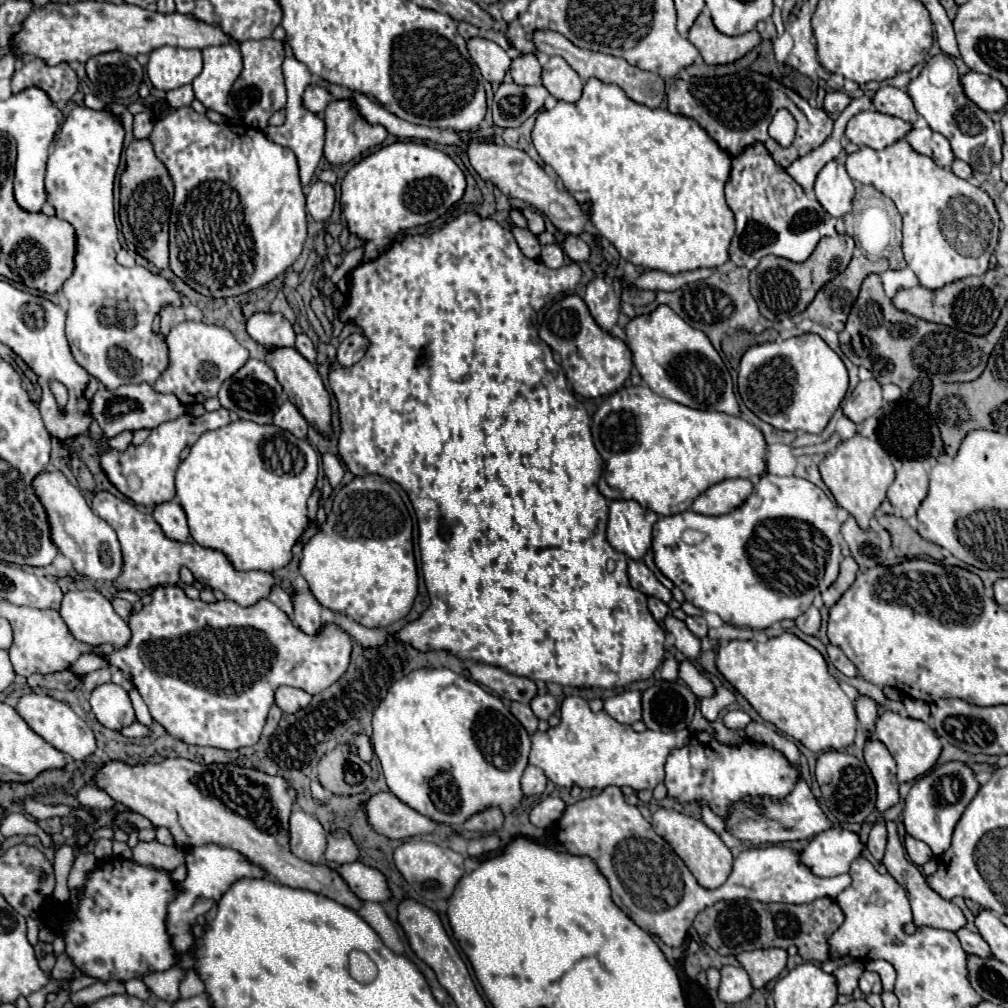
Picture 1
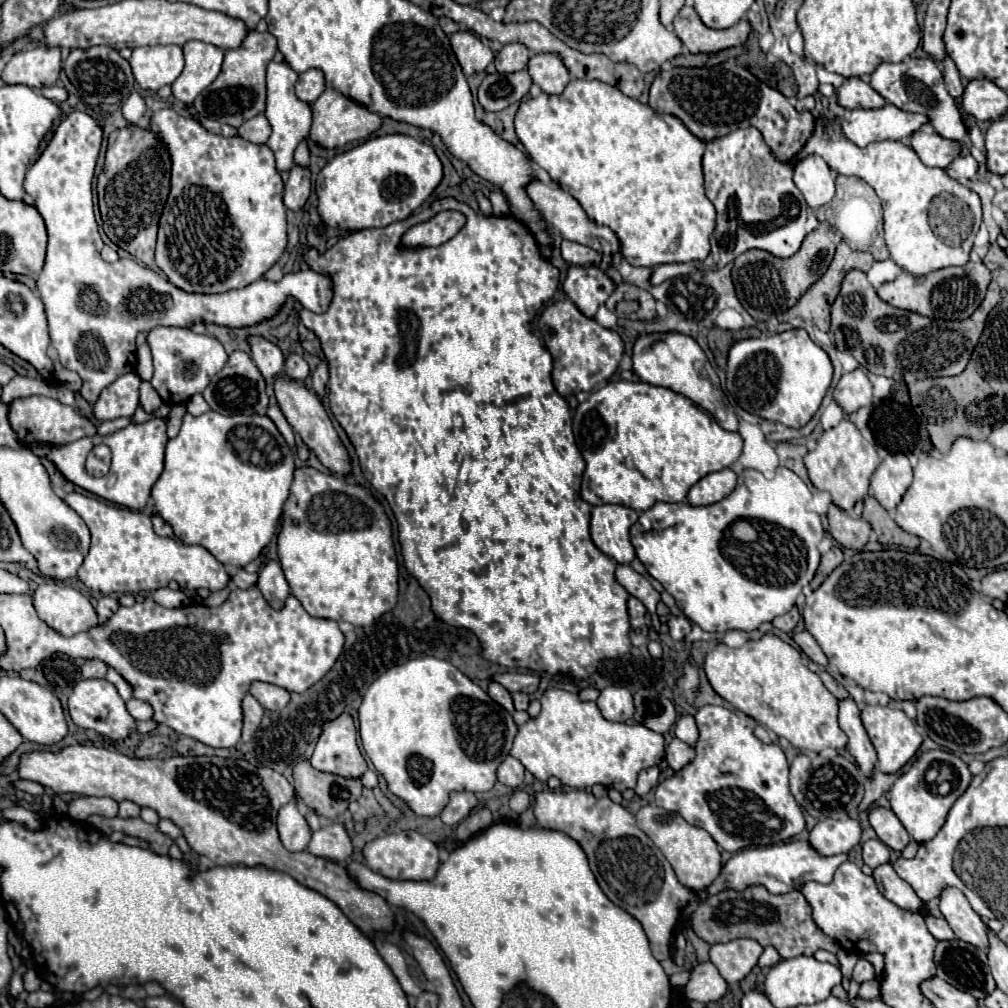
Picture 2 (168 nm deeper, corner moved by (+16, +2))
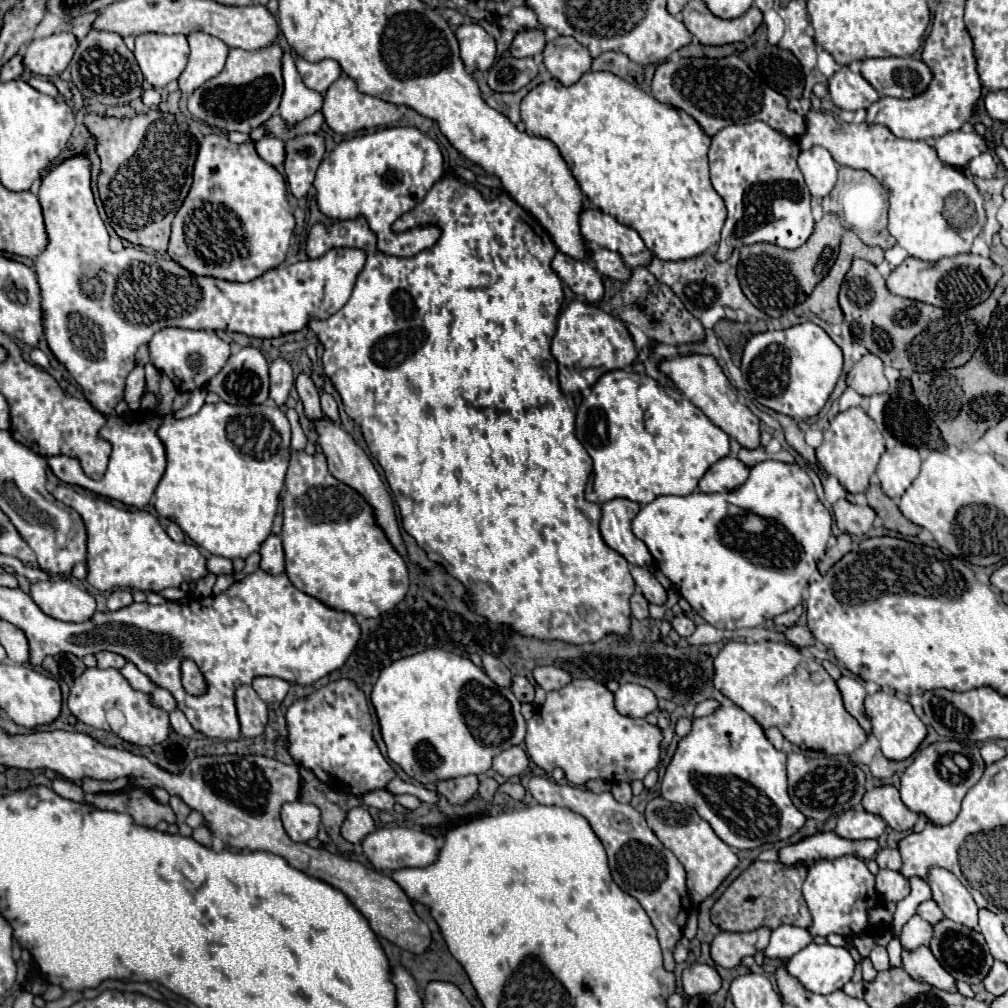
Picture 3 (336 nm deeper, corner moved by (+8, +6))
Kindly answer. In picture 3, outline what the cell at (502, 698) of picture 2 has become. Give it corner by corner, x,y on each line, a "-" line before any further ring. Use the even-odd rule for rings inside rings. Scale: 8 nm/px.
482,655
482,667
488,673
488,677
492,677
492,681
496,681
496,685
510,687
512,673
500,659
496,659
492,655

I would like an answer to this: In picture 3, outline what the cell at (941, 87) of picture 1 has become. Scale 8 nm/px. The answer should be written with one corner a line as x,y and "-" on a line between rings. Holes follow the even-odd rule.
884,57
864,59
860,75
880,93
888,97
908,99
922,93
932,81
932,71
914,57

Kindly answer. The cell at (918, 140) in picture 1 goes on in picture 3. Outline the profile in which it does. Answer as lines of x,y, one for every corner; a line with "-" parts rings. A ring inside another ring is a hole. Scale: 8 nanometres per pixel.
952,131
952,133
936,139
934,147
938,151
938,157
956,169
964,169
970,159
988,151
984,137
978,135
976,131
968,131
968,133

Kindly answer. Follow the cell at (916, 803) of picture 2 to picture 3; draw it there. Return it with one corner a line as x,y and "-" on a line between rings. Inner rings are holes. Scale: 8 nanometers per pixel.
958,741
932,743
916,755
916,759
902,773
900,795
908,809
924,813
936,825
948,825
960,813
960,805
970,787
974,787
984,773
984,761
978,753
970,753

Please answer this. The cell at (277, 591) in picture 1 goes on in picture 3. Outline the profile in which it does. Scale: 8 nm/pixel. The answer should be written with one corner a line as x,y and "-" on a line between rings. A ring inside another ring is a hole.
206,555
206,569
214,575
232,575
232,561
218,555

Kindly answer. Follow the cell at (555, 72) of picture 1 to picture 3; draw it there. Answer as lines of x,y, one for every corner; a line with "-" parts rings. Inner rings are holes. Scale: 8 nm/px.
556,37
544,47
544,65
562,85
574,85
590,71
592,57
574,37

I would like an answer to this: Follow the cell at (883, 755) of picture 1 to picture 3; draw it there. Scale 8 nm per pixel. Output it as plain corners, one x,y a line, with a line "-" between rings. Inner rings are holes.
844,675
836,683
838,683
838,689
840,689
842,697
844,697
846,711
866,729
866,733
870,733
870,721
868,721
868,717
864,713
866,691
864,691
862,683
856,681
856,679
852,679
852,677
844,677

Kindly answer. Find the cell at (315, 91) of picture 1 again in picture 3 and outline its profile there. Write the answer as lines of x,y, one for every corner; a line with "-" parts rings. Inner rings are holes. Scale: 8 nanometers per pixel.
298,59
296,69
302,75
304,85
318,93
326,93
326,89
342,75
342,67
334,59
324,59
318,63

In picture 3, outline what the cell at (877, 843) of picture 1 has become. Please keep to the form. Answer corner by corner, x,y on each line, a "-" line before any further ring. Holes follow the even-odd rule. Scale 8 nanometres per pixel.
880,849
876,853
876,863
880,865
880,869
892,869
892,871
900,871
902,867
898,849

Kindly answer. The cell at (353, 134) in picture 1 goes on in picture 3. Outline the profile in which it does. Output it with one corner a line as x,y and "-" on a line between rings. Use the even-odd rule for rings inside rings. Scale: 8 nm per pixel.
344,73
324,93
322,113
326,117
328,127
334,129
336,133
342,133
342,135
354,133
354,131
360,131
360,129
390,125
390,123
396,123
402,117
398,105
388,103
388,101
382,101
382,99
376,99
376,97
370,97
366,93
360,93
356,81
352,77
348,77
348,75
344,75

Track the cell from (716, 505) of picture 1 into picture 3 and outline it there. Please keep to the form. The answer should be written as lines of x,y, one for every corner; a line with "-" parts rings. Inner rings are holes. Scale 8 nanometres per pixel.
736,457
718,459
700,479
698,489
704,493
722,493
738,489
748,479
748,467

